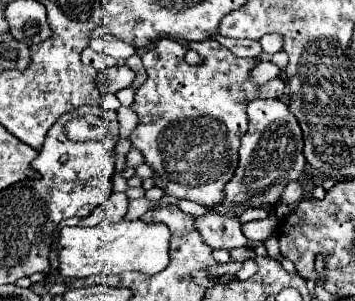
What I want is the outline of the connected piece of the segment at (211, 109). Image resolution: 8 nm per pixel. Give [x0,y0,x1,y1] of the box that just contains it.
[129,37,285,205]

